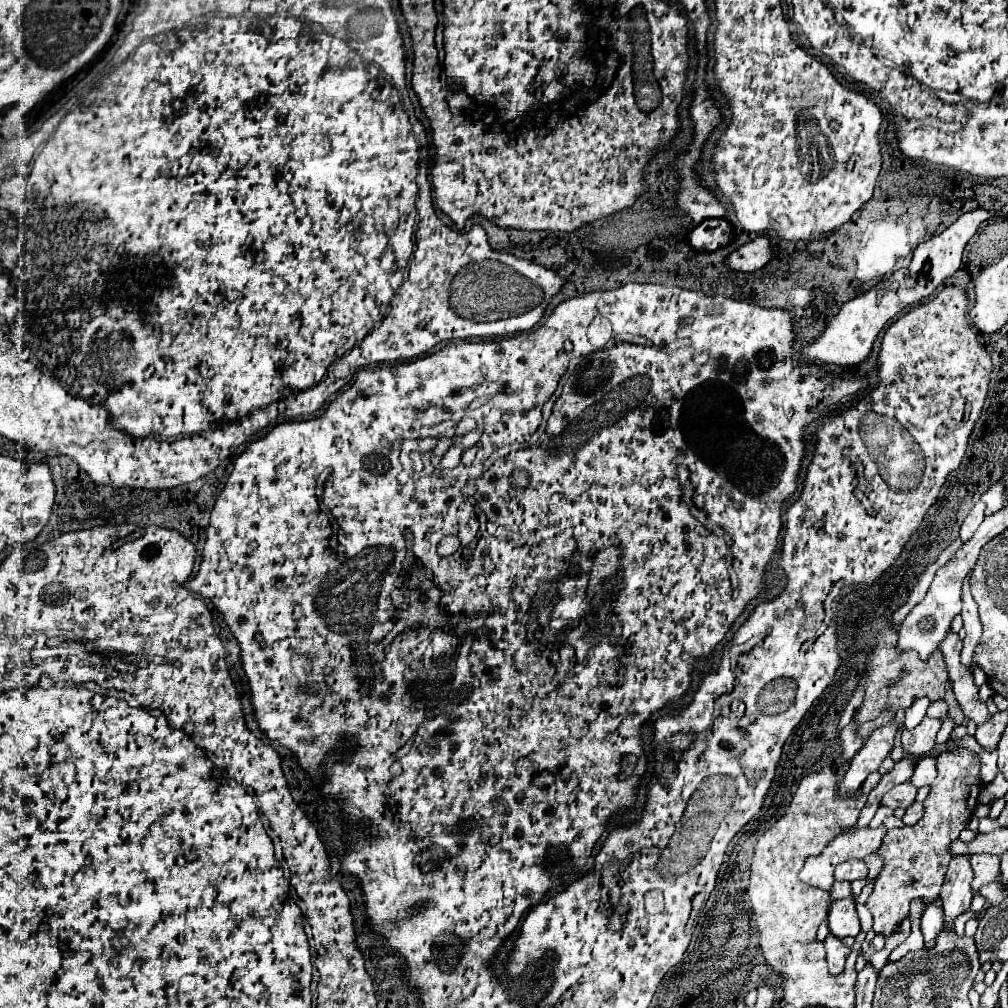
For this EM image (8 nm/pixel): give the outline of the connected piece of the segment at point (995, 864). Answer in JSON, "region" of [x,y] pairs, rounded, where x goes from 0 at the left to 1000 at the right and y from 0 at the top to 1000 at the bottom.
{"region":[[[978,846],[964,848],[962,858],[966,864],[966,872],[964,872],[966,884],[978,876],[984,876],[992,866],[992,850],[988,850],[988,848],[978,848]]]}

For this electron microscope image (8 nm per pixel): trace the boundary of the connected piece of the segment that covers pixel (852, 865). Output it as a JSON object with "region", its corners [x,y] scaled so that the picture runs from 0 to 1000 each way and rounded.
{"region":[[[843,852],[829,860],[827,870],[833,874],[847,874],[847,872],[859,872],[861,870],[861,858],[857,852]]]}

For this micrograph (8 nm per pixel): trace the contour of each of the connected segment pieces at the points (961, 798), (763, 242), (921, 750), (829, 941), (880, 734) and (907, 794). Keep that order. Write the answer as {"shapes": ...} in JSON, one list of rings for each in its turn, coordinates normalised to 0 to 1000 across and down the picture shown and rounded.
{"shapes":[[[[956,741],[937,743],[929,755],[931,771],[925,777],[921,793],[917,795],[917,811],[907,820],[883,822],[877,828],[875,840],[871,842],[877,858],[869,872],[867,886],[859,894],[859,900],[867,910],[867,926],[877,928],[879,932],[889,926],[889,920],[897,912],[903,910],[903,896],[907,892],[915,894],[917,902],[931,892],[940,856],[944,852],[942,838],[950,832],[952,824],[960,820],[966,801],[970,799],[972,755],[966,751],[966,747]]],[[[754,233],[748,239],[736,243],[728,251],[724,251],[720,261],[722,261],[722,265],[726,265],[730,269],[744,271],[744,269],[756,267],[766,257],[766,253],[768,251],[766,251],[766,243],[764,243],[764,235]]],[[[917,711],[917,715],[905,723],[905,725],[897,725],[895,727],[895,741],[899,749],[907,749],[907,751],[917,751],[921,749],[927,739],[929,739],[929,727],[933,723],[935,715],[933,713],[925,713],[925,711]]],[[[821,928],[819,934],[819,953],[821,953],[821,959],[823,959],[823,965],[825,967],[833,967],[837,963],[837,955],[839,955],[839,949],[843,947],[843,939],[839,939],[831,930],[827,928]]],[[[891,715],[879,717],[875,721],[871,721],[861,735],[857,737],[857,741],[847,749],[841,767],[837,769],[835,777],[833,777],[833,789],[841,789],[845,785],[851,785],[853,779],[857,777],[857,773],[871,765],[875,755],[883,749],[883,745],[887,743],[887,731],[889,725],[893,723]]],[[[899,775],[895,779],[889,779],[883,787],[879,787],[875,793],[875,799],[883,801],[883,803],[891,803],[891,801],[901,803],[907,797],[909,787],[911,787],[911,781],[907,781],[903,775]]]]}

